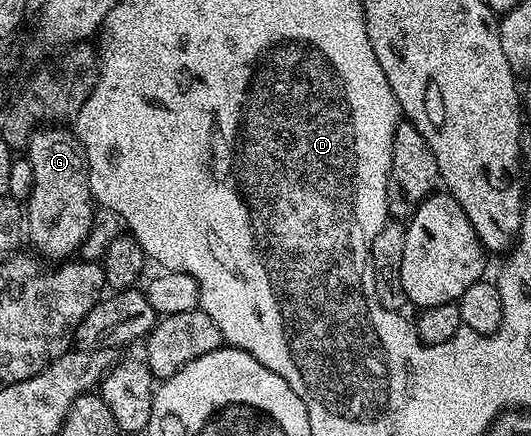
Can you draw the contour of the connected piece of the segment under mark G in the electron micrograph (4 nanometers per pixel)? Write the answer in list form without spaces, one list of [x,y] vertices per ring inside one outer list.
[[[45,125],[33,133],[26,148],[30,169],[34,169],[34,189],[26,201],[26,235],[45,260],[56,259],[48,261],[64,261],[79,252],[94,214],[84,146],[71,130],[64,130],[68,129]]]

